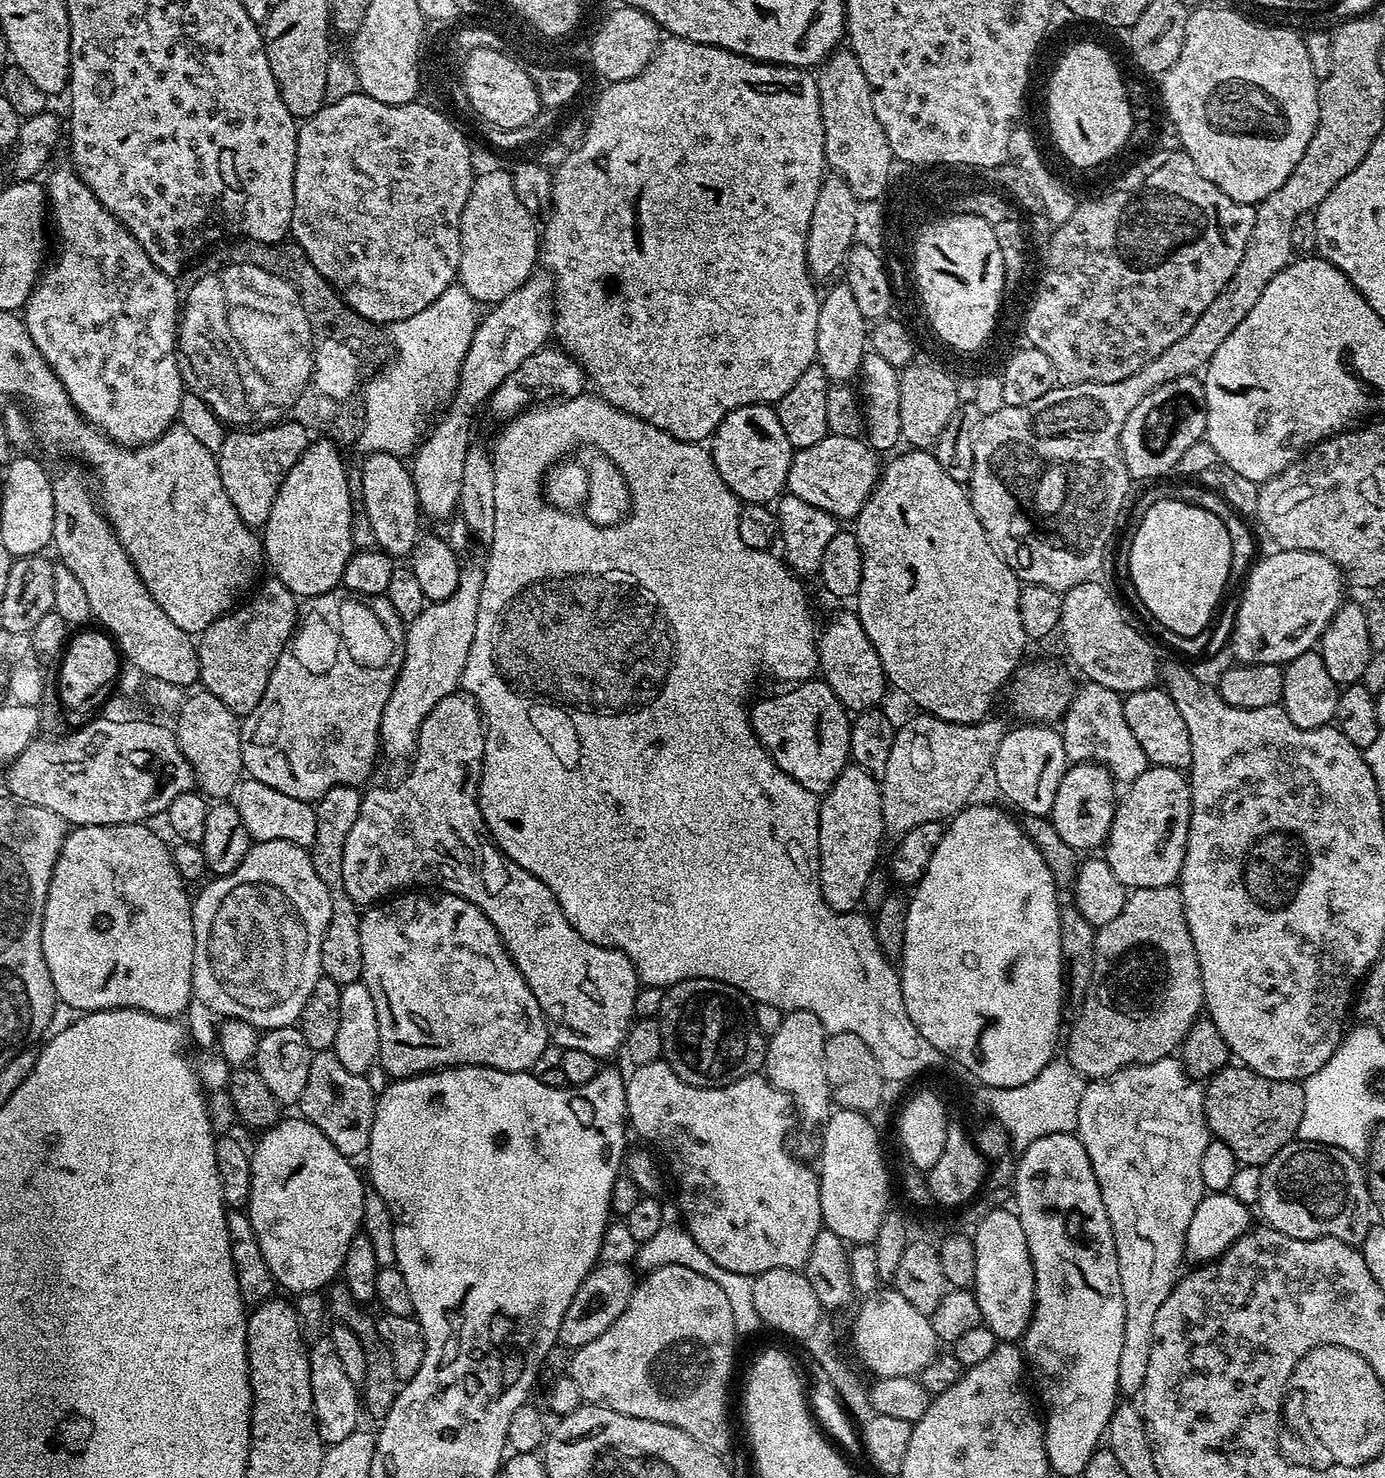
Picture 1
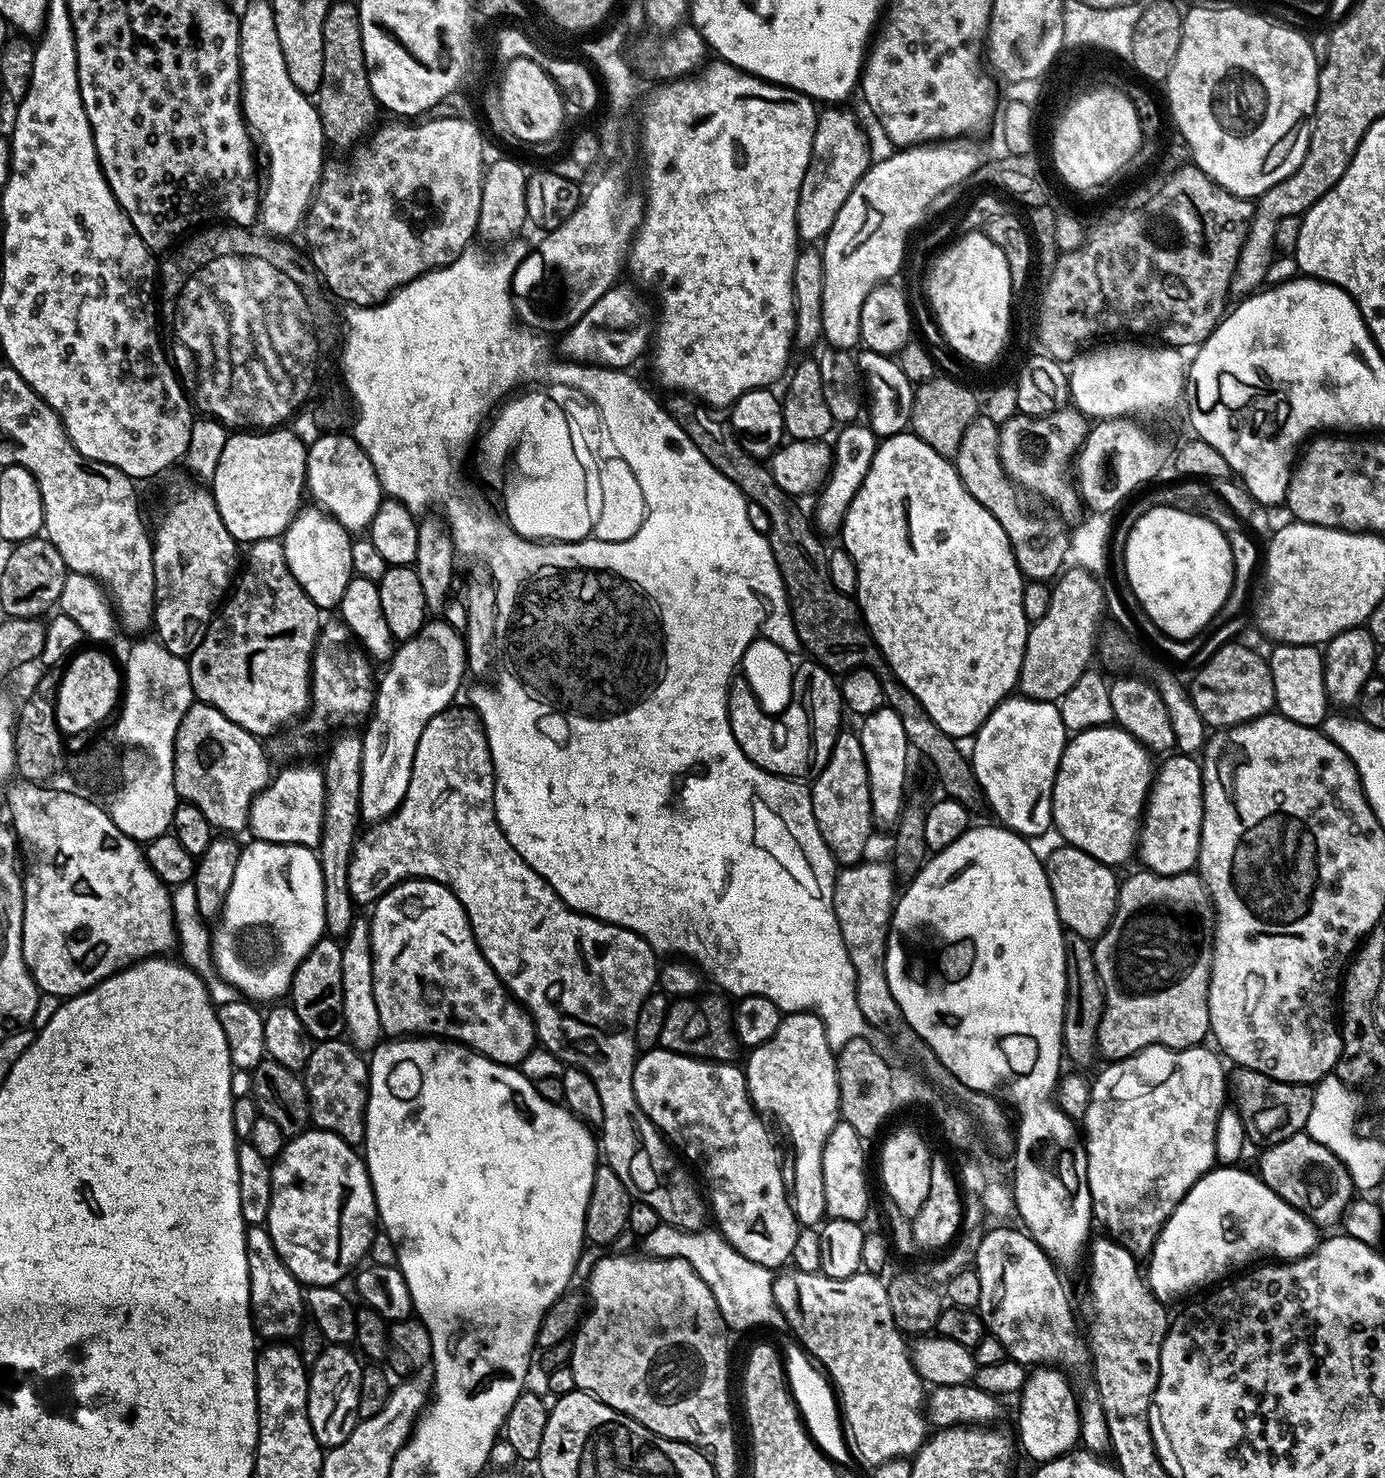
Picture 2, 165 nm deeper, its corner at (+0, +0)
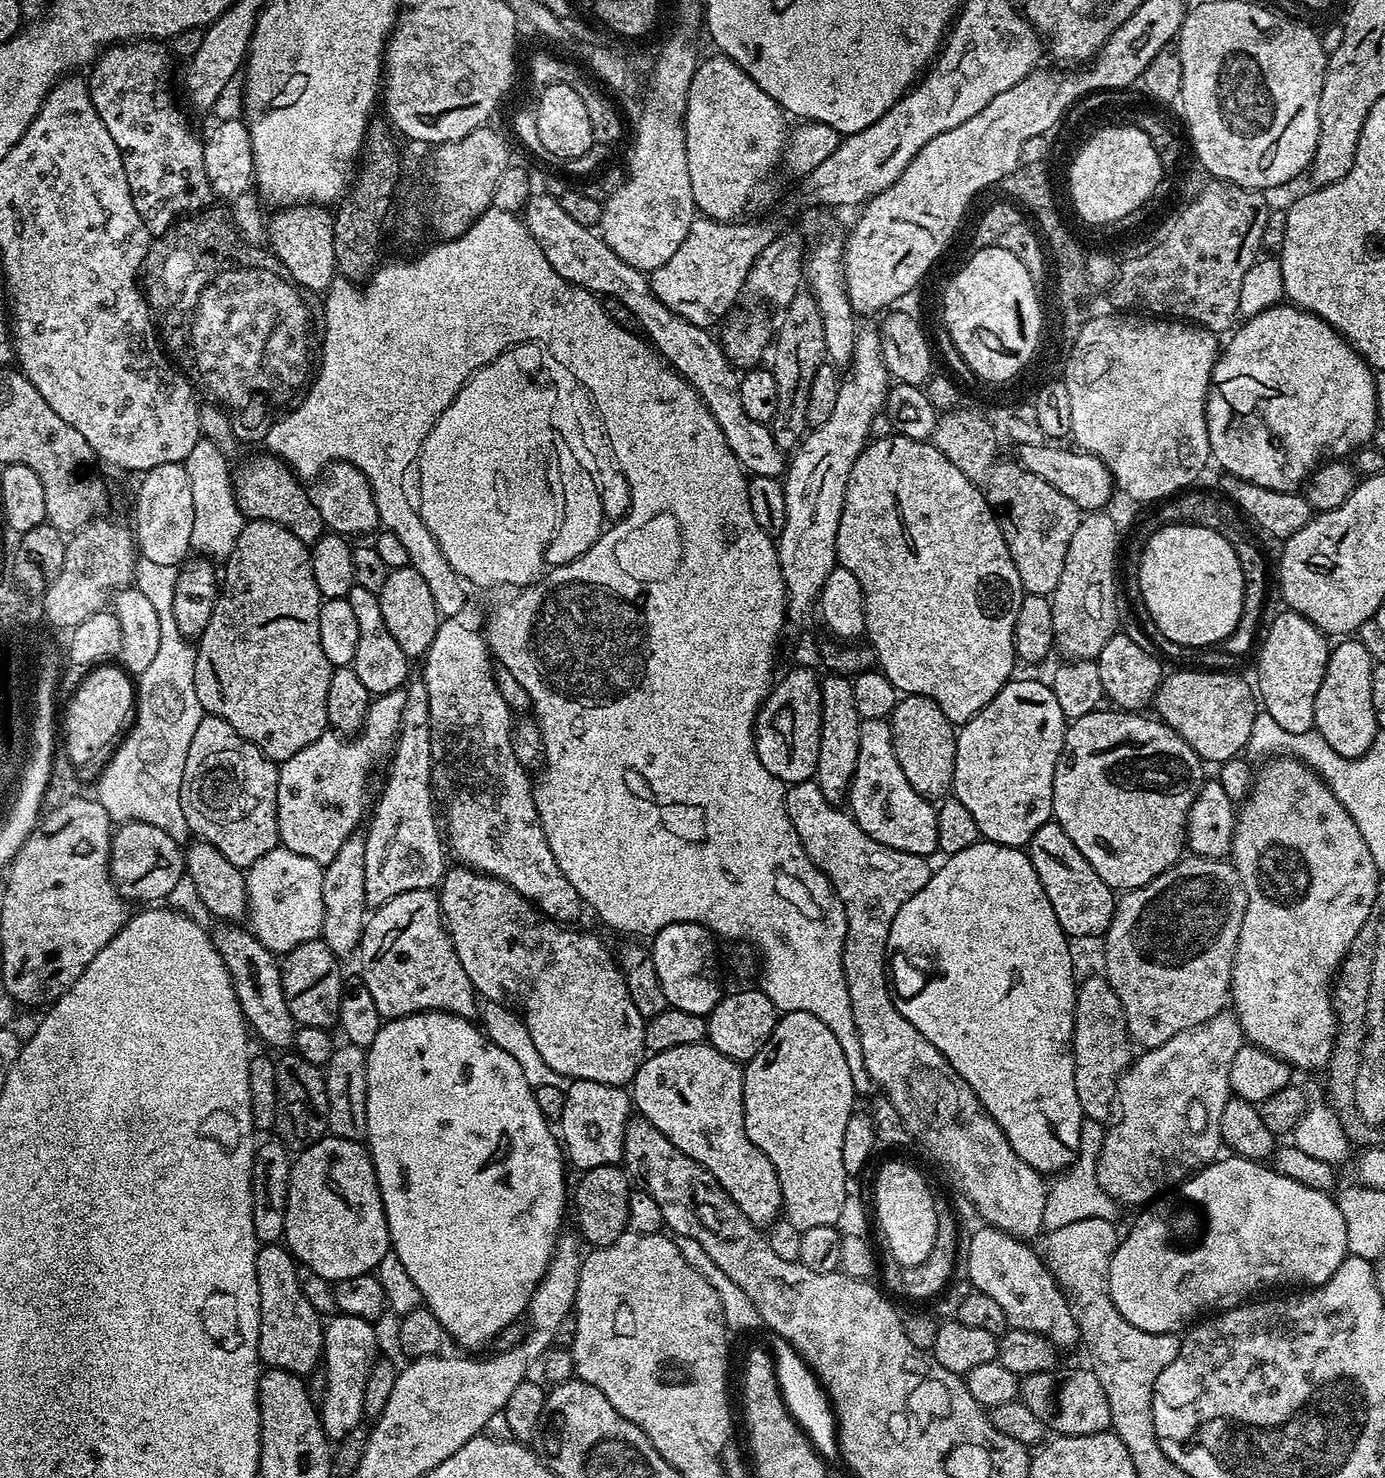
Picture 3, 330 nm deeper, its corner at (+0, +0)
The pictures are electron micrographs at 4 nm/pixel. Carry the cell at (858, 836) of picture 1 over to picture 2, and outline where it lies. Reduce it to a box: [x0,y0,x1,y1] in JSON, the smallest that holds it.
[810,730,874,865]

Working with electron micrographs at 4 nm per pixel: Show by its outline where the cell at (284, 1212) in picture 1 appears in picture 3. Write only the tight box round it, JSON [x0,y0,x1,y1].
[283,1134,390,1282]

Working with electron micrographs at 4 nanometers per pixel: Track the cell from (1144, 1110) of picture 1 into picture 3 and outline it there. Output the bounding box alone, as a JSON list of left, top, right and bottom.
[1097,1010,1245,1205]

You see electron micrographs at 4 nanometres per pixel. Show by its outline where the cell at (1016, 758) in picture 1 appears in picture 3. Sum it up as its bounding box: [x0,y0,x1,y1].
[952,678,1066,849]

